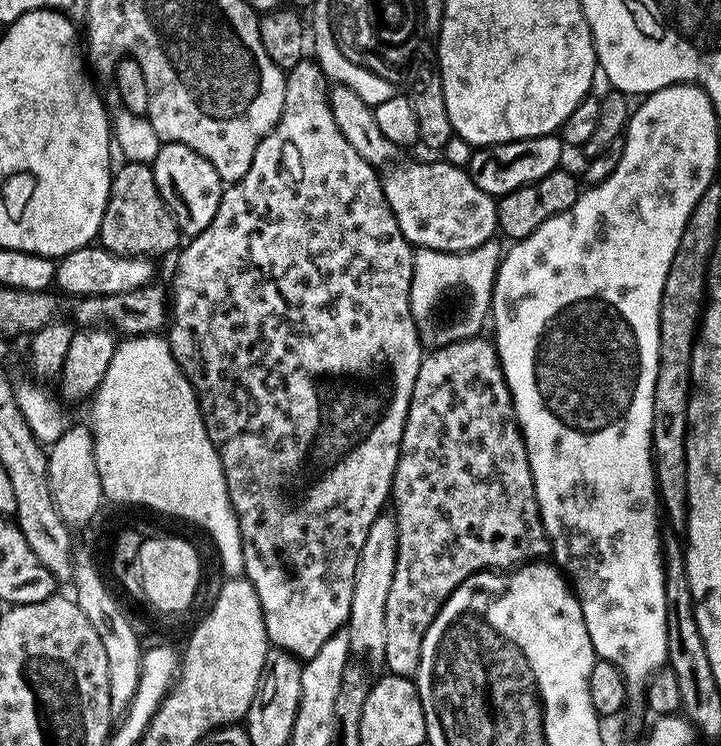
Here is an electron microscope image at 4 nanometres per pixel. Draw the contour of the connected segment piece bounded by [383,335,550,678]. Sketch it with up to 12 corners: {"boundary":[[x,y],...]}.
{"boundary":[[491,339],[433,347],[392,479],[391,675],[550,550]]}

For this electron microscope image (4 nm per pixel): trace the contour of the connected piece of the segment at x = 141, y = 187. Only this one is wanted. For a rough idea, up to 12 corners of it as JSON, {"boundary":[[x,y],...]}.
{"boundary":[[133,160],[112,174],[99,247],[164,256],[182,233],[154,182]]}

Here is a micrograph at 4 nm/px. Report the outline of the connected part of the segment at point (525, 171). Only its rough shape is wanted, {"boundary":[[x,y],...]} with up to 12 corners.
{"boundary":[[559,135],[475,149],[467,174],[499,198],[546,178],[566,153]]}

